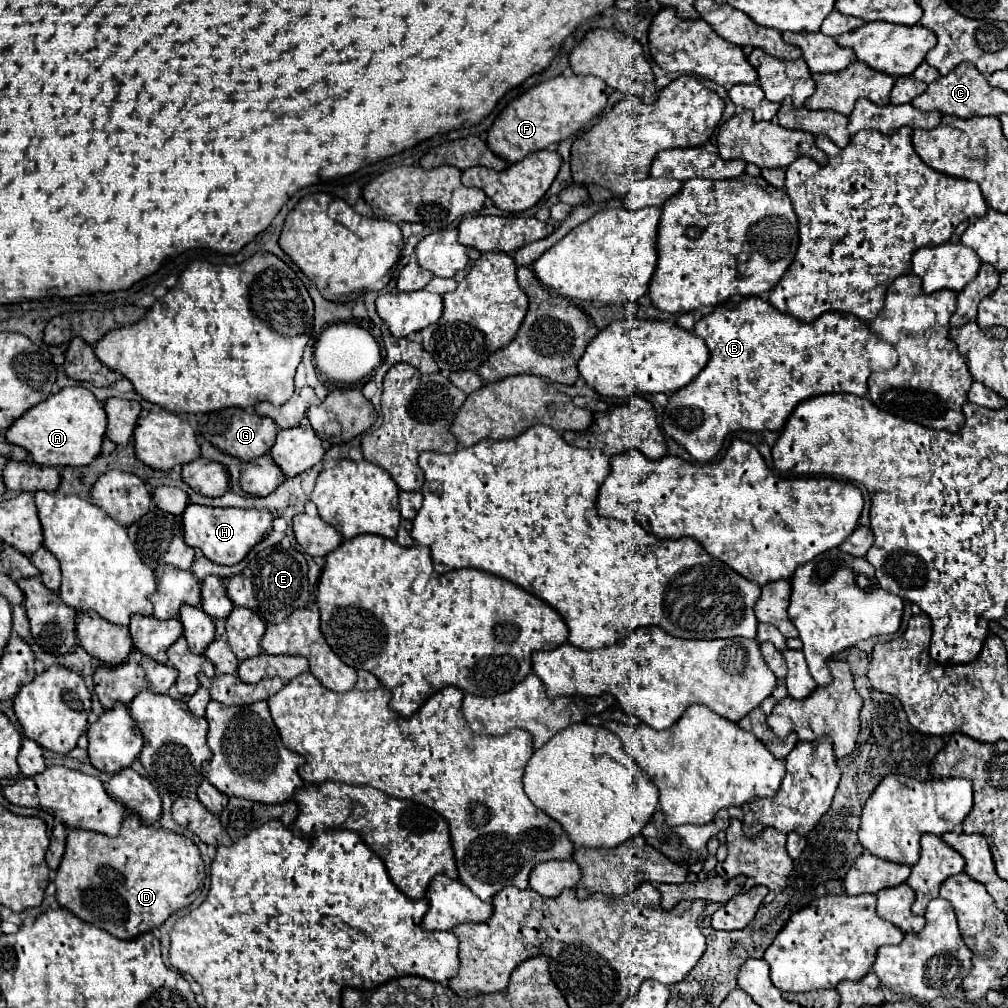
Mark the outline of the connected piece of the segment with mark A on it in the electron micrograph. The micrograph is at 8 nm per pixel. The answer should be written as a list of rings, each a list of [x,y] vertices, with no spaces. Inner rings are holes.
[[[68,386],[20,416],[6,430],[6,440],[26,448],[32,460],[42,466],[86,466],[100,454],[104,432],[106,412],[96,396],[84,386]]]

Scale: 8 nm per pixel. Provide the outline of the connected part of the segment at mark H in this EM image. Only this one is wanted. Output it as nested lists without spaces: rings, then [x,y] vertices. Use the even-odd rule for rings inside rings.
[[[188,504],[182,514],[184,540],[192,548],[200,548],[202,554],[216,564],[238,564],[258,542],[272,532],[274,514],[270,510],[256,508],[210,508],[200,504]]]

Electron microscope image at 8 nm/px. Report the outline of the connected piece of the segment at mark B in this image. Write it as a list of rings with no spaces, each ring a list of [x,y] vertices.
[[[744,298],[738,304],[724,302],[716,306],[710,314],[696,322],[694,334],[700,336],[710,350],[708,366],[704,366],[704,370],[688,386],[668,398],[662,414],[662,428],[698,462],[710,462],[720,452],[722,442],[730,432],[764,432],[768,428],[780,432],[792,410],[806,398],[834,392],[866,396],[872,370],[888,370],[898,362],[896,350],[872,334],[868,324],[856,316],[832,312],[806,324],[778,312],[762,298]]]

